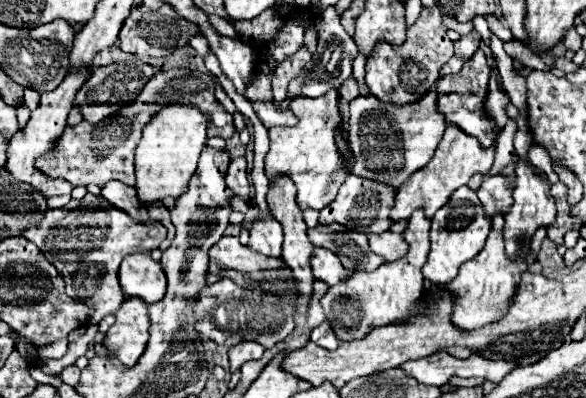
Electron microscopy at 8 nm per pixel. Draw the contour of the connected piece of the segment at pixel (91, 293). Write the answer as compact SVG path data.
M112 210L110 212L112 220L108 226L108 234L102 240L102 246L98 250L92 252L60 252L54 256L46 256L46 258L54 258L50 260L60 276L66 282L66 294L70 298L82 298L82 302L86 302L88 310L90 310L90 318L86 320L86 326L94 326L100 324L104 316L114 314L120 304L124 302L124 294L118 282L118 266L122 262L122 258L126 254L134 254L134 252L152 252L154 248L160 246L160 242L166 238L166 228L162 224L136 224L132 218L128 218L128 214L124 214L122 210Z

